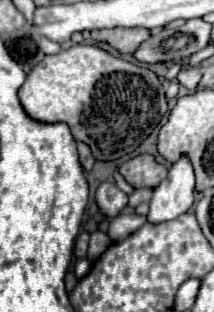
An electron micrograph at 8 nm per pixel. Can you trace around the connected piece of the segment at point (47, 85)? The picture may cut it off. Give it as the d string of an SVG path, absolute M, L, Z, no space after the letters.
M87 43L73 45L69 49L59 51L57 55L45 55L45 59L27 75L23 87L19 89L19 99L25 111L39 121L65 121L71 127L73 137L77 141L85 141L91 147L95 159L119 159L137 149L147 139L147 135L159 125L159 121L169 109L165 87L151 67L139 67L135 63L111 55L109 51L97 45Z

